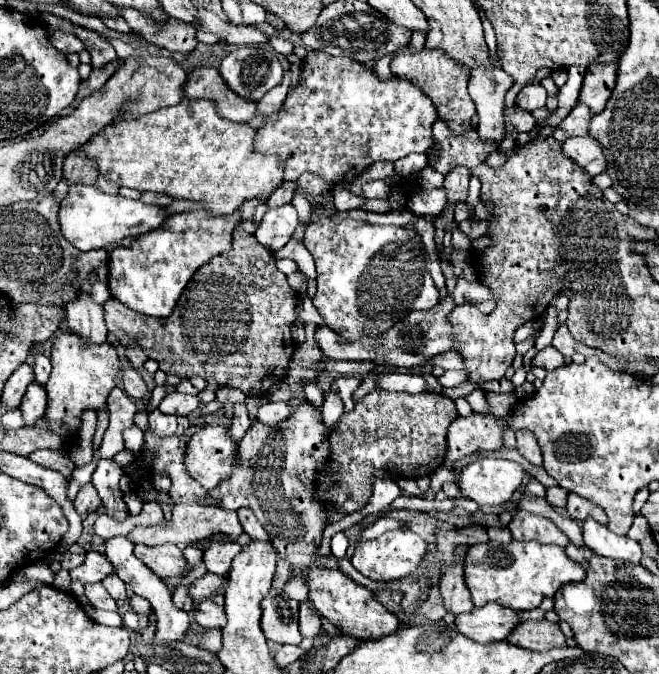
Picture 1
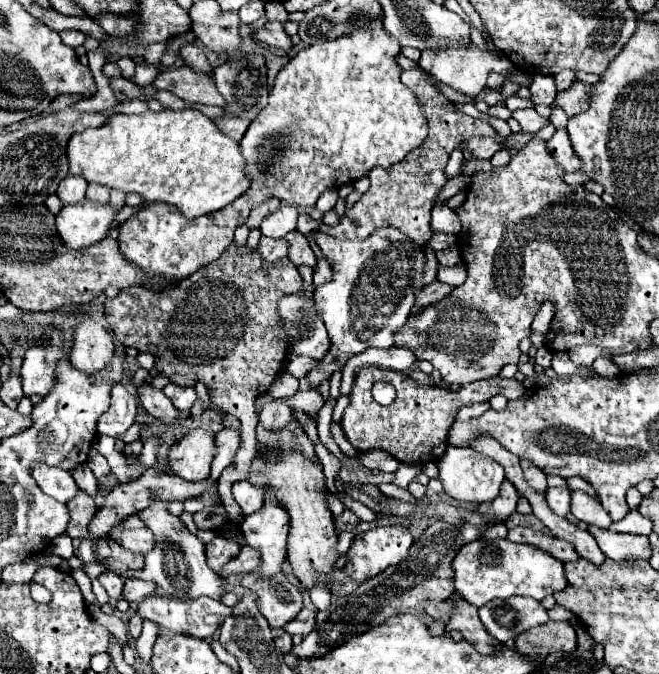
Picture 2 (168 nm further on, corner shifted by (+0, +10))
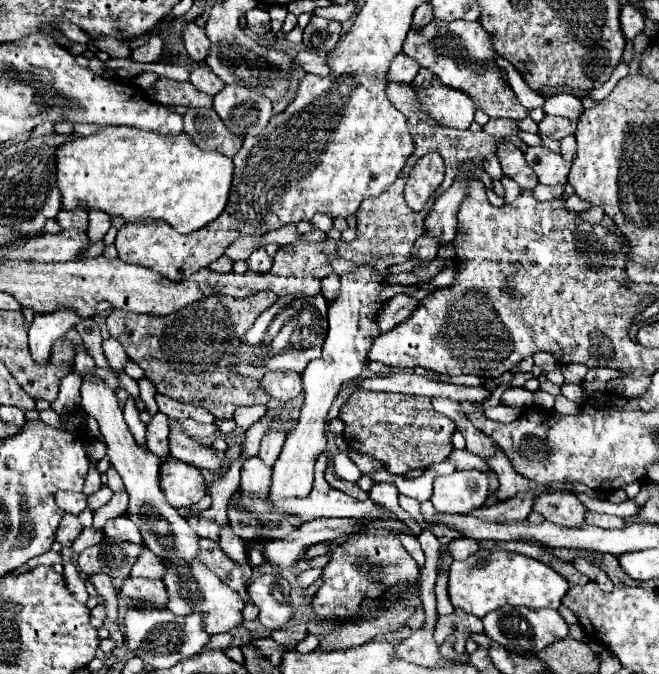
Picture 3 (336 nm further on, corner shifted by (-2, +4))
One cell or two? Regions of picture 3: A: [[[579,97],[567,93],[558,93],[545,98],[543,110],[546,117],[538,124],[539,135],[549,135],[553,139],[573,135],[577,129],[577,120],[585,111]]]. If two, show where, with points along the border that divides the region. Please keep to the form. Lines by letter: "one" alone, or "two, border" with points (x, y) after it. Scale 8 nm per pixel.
A: two, border (546, 115), (557, 114), (576, 120)

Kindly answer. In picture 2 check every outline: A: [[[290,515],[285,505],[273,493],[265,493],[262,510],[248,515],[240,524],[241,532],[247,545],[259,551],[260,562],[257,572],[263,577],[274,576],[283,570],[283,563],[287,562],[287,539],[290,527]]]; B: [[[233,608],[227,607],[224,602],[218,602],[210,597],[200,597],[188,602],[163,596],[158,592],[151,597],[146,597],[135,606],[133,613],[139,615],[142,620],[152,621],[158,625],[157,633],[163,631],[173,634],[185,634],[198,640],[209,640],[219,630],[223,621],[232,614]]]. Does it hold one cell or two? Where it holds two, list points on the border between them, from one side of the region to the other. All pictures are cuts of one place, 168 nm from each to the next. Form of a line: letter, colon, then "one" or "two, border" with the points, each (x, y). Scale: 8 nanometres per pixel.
A: one
B: one

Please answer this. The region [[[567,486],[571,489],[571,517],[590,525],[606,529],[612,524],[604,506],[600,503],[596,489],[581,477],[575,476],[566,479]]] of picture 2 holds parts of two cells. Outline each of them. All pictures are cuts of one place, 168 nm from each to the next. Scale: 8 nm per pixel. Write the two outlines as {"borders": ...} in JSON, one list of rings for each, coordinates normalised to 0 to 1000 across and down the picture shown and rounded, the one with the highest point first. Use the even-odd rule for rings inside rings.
{"borders":[[[[877,706],[865,708],[859,711],[859,715],[860,721],[863,723],[863,726],[866,726],[866,728],[883,727],[891,734],[894,733],[898,739],[904,739],[906,742],[909,740],[904,726],[901,726],[895,720],[895,717],[892,717],[889,712],[883,711],[882,708]]],[[[883,727],[866,728],[866,767],[894,780],[910,780],[912,785],[920,785],[929,777],[929,769],[910,742],[898,739]]]]}

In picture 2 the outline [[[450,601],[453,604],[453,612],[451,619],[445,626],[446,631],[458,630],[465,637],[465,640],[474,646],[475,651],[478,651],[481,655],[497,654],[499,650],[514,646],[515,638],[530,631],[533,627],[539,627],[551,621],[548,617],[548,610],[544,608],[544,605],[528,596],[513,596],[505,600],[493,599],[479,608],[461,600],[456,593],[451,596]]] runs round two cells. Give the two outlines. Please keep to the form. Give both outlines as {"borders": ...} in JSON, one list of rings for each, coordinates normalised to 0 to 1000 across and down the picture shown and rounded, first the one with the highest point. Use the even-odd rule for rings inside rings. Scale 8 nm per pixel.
{"borders":[[[[692,880],[684,884],[683,892],[687,896],[687,908],[675,929],[678,938],[683,938],[684,933],[695,935],[730,972],[754,970],[757,964],[769,961],[768,955],[739,938],[721,898],[700,890]]],[[[778,884],[762,889],[748,889],[741,896],[725,902],[727,914],[737,930],[741,939],[750,944],[751,948],[772,958],[781,957],[781,947],[804,936],[809,930],[825,927],[836,921],[832,915],[832,905],[819,892],[801,884]]]]}

